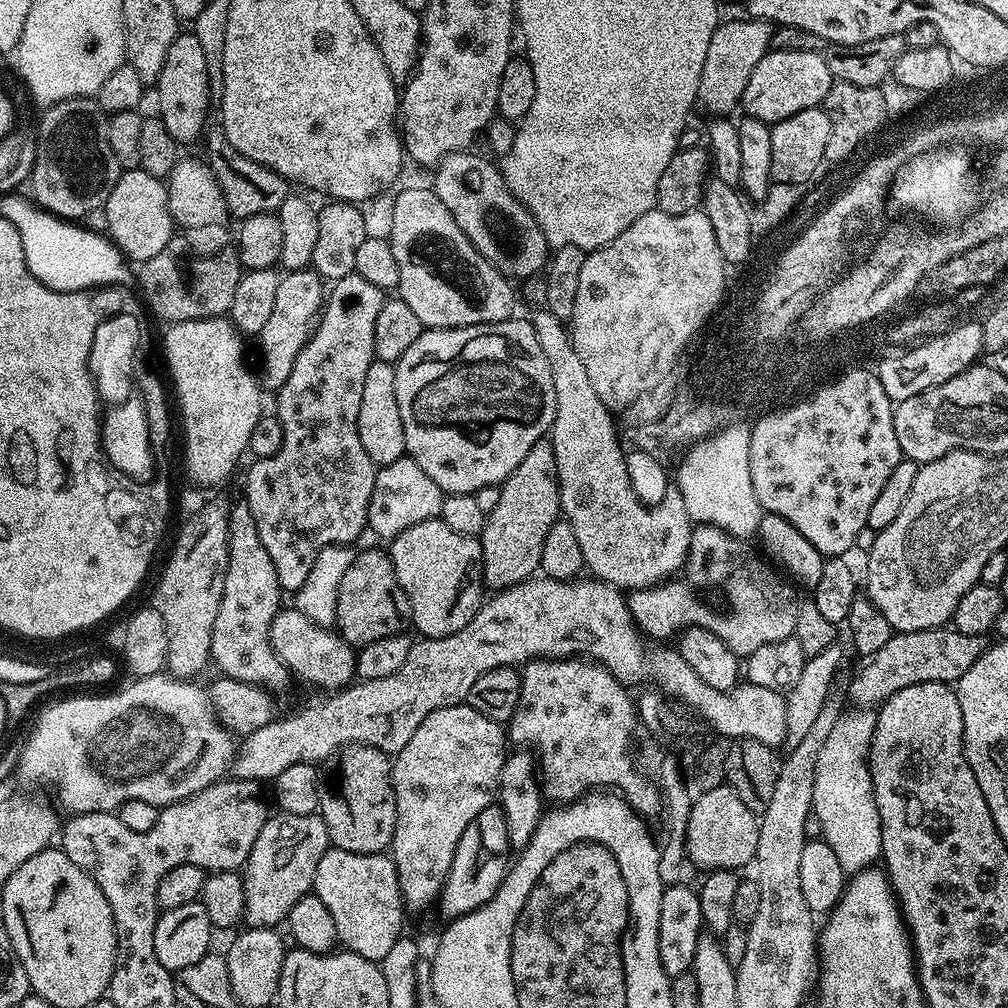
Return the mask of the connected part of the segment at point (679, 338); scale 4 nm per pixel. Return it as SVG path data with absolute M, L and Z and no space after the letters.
M653 210L642 214L642 218L630 222L630 226L626 226L626 230L622 230L622 234L618 234L618 238L614 238L614 242L601 248L595 248L594 251L585 255L582 262L582 275L578 278L578 298L574 302L570 335L574 350L578 350L578 358L582 358L582 366L586 366L586 375L590 377L590 382L594 382L594 386L598 390L598 398L610 410L624 407L627 409L632 406L636 402L636 394L641 389L653 385L665 373L669 365L672 365L673 355L677 353L677 349L680 348L684 340L687 340L692 328L700 324L704 316L707 316L709 308L712 308L716 303L716 297L720 292L721 272L720 257L717 255L712 230L710 218L706 218L706 214L702 210L693 210L681 216L671 216L665 212Z

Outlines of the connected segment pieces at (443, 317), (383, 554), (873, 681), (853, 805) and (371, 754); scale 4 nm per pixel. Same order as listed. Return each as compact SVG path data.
M433 189L426 190L407 190L399 194L397 201L394 202L394 226L390 237L392 249L394 250L394 259L398 262L398 274L400 275L400 287L398 289L399 299L406 302L406 306L410 306L410 310L414 310L414 314L418 314L418 322L425 329L429 328L465 328L466 326L474 326L475 324L493 324L494 322L502 322L503 320L513 319L516 308L516 296L512 293L509 277L497 270L490 262L486 262L486 258L482 258L482 254L478 254L478 250L474 250L474 246L470 242L470 238L466 238L466 234L462 234L462 230L458 226L458 222L454 222L454 214L450 214L450 210L446 210L446 206L442 206L442 198L438 198L438 194Z
M383 547L381 549L368 548L365 552L363 550L357 551L354 562L350 562L346 574L342 574L342 583L338 586L338 610L336 611L335 627L338 629L339 636L346 643L359 646L370 642L378 642L378 638L399 636L411 623L410 602L394 574L392 559L388 556L387 551Z
M948 626L927 628L926 631L893 633L890 641L869 657L851 680L848 694L862 708L879 705L898 690L920 684L954 684L962 674L974 666L974 662L992 645L989 633L982 635L962 634Z
M854 710L841 715L830 730L830 736L818 750L814 766L812 816L820 823L819 835L834 850L846 874L871 868L881 859L882 826L874 798L872 775L868 769L868 751L876 729L876 712Z
M349 744L339 753L340 788L320 789L318 815L326 822L331 847L350 850L354 854L384 854L392 847L396 825L396 791L392 785L392 760L389 753L365 744Z

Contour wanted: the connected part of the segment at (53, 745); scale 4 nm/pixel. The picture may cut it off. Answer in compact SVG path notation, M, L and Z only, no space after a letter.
M171 674L141 676L135 681L133 688L124 688L121 692L112 692L109 696L72 696L69 700L60 700L52 704L36 720L28 741L23 741L22 755L18 765L19 775L29 776L32 780L40 780L45 776L48 780L56 780L56 796L60 799L59 807L65 808L65 813L79 814L81 812L110 812L115 813L123 804L131 800L150 802L157 806L176 804L179 800L198 794L203 788L209 788L229 775L236 758L238 740L229 729L221 724L207 691L199 688L192 680L178 680Z

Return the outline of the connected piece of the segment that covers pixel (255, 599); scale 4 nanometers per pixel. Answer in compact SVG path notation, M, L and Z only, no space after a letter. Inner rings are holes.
M246 502L233 503L228 509L228 561L226 562L226 590L222 590L222 606L218 606L218 619L214 621L212 635L213 665L220 667L223 675L241 680L247 684L256 684L259 688L277 690L284 688L290 681L288 667L270 646L270 626L282 607L282 589L278 582L278 574L274 574L274 562L270 562L270 554L266 554L266 546L262 546L262 538L258 538L258 526L254 522L254 514L250 514L250 506Z

